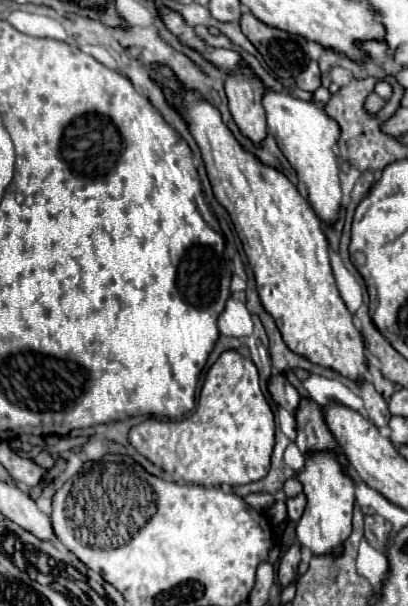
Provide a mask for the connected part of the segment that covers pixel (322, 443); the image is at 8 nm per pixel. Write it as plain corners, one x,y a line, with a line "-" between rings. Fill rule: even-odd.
300,399
300,405
294,413
296,417
296,447
306,453
306,451
336,451
338,459
342,461
342,465
348,469
348,465
344,463
344,455
340,455
338,445
332,437
332,433
328,431
328,425
324,421
324,411
320,409
320,405
316,405
312,399

